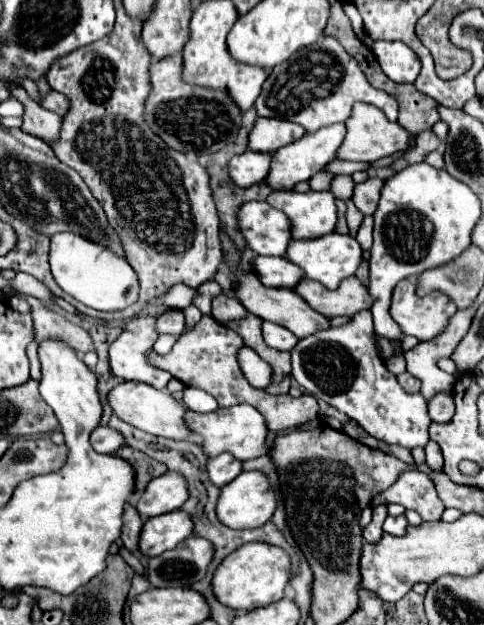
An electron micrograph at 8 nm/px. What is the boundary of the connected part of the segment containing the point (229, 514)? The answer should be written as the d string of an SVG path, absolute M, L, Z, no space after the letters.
M244 471L240 473L230 485L222 487L218 505L216 505L216 513L218 519L230 527L230 529L256 529L262 527L264 523L268 523L272 519L276 511L276 495L270 487L268 477L262 471Z

